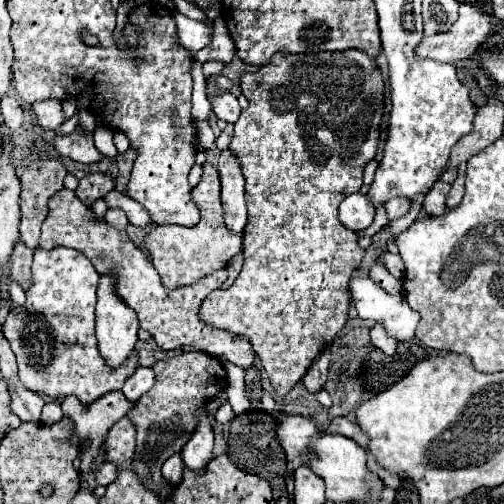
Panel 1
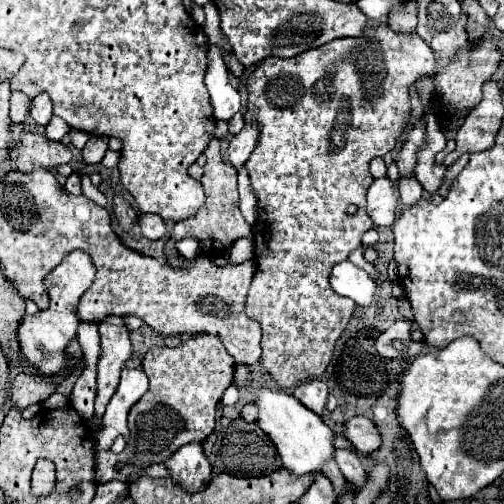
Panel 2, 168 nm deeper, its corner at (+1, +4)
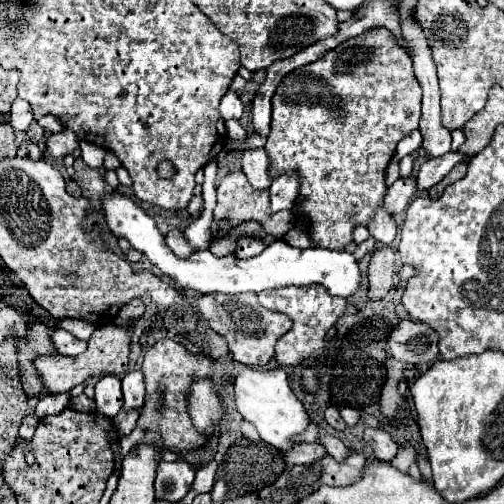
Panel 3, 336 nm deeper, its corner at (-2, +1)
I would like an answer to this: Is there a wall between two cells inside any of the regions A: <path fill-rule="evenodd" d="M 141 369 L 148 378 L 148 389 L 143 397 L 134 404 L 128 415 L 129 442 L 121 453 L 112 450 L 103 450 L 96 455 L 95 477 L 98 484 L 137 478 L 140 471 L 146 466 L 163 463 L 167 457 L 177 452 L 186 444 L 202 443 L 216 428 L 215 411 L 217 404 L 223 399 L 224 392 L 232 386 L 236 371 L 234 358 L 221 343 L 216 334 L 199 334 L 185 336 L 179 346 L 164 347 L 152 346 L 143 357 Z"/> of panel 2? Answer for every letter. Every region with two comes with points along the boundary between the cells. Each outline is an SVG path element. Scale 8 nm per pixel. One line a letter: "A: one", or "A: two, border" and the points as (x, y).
A: one

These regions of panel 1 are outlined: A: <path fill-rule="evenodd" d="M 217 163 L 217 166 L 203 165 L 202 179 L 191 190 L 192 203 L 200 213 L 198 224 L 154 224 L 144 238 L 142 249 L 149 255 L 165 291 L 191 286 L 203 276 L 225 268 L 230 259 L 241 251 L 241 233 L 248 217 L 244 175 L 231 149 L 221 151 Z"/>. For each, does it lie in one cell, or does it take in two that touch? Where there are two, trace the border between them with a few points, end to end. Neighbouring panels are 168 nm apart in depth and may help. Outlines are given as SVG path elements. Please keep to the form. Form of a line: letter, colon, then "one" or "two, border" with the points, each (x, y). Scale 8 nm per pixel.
A: two, border (217, 166), (216, 171), (220, 184), (223, 224), (230, 231), (240, 234)

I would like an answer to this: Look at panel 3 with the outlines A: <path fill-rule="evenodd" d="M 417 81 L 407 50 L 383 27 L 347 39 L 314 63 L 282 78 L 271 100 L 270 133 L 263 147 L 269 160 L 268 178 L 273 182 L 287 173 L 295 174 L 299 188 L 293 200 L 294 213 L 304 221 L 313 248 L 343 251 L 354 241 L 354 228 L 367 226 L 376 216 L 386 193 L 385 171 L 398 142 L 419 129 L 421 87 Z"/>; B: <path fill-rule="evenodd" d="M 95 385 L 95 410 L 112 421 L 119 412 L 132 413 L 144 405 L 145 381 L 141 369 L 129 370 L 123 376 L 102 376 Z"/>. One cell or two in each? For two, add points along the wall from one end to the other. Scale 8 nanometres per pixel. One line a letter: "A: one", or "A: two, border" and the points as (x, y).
A: one
B: two, border (121, 376), (122, 404), (119, 409), (120, 411)

